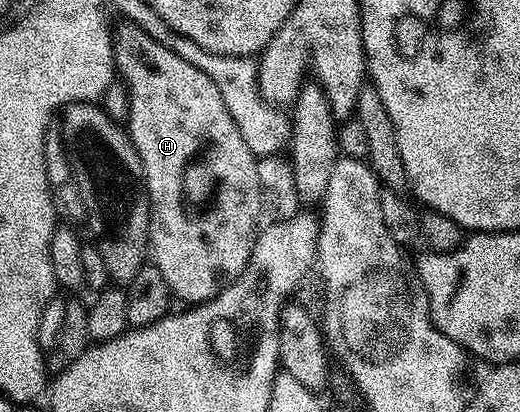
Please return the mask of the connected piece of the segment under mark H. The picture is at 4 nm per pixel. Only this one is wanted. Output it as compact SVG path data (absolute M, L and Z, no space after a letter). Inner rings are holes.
M124 23L121 27L115 28L112 36L112 56L116 58L116 70L119 78L128 88L130 109L126 120L126 130L132 139L138 157L142 161L144 184L148 190L148 204L152 214L148 230L151 266L156 267L158 273L162 273L162 277L166 277L166 285L172 290L173 296L177 300L185 299L185 304L188 305L208 303L214 297L218 297L218 293L222 293L222 289L229 287L240 276L242 269L246 269L246 265L250 261L250 253L254 249L254 241L262 227L262 222L260 223L262 192L256 168L257 156L252 154L238 129L238 125L230 117L230 113L226 109L226 101L222 101L222 93L218 89L218 85L214 85L214 81L210 81L210 77L206 73L198 70L195 62L183 59L178 52L171 51L166 44L159 43L154 36L147 35L142 28L135 27L132 23Z

